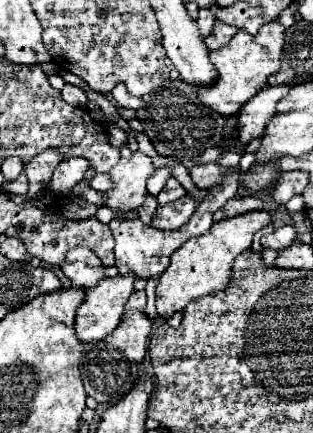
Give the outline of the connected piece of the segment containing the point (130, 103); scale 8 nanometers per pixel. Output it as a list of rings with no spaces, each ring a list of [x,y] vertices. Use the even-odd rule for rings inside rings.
[[[117,85],[113,89],[113,99],[125,109],[139,109],[139,105],[141,105],[141,99],[139,97],[131,97],[123,85]]]

